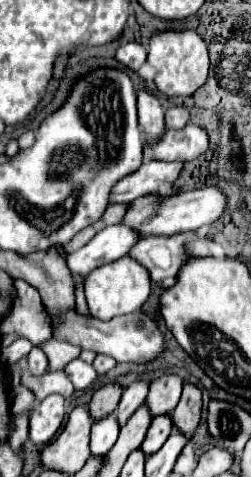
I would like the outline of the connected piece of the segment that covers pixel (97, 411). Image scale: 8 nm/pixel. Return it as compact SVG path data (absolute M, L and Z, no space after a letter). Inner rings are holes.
M105 385L93 393L93 399L89 403L89 415L91 419L99 421L105 415L111 415L117 409L117 403L121 399L121 387L119 385Z

